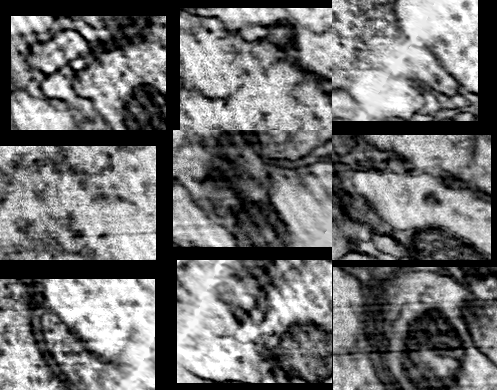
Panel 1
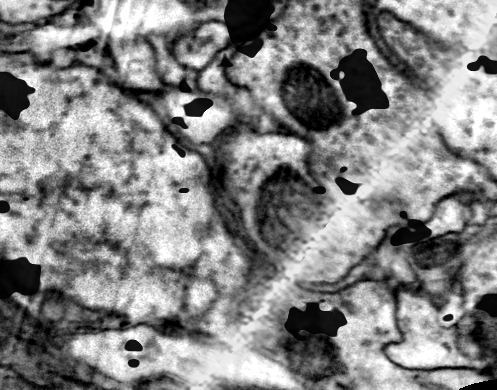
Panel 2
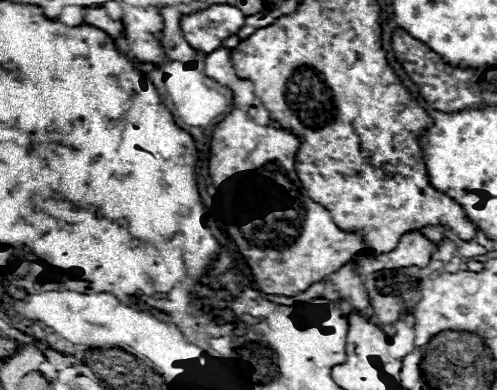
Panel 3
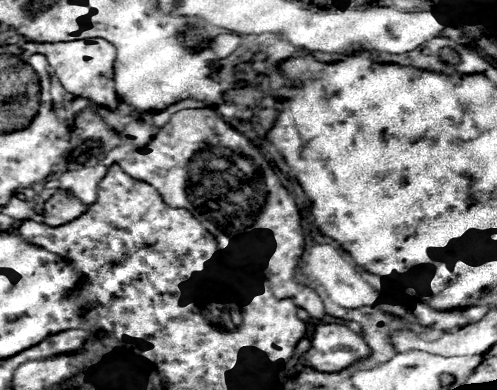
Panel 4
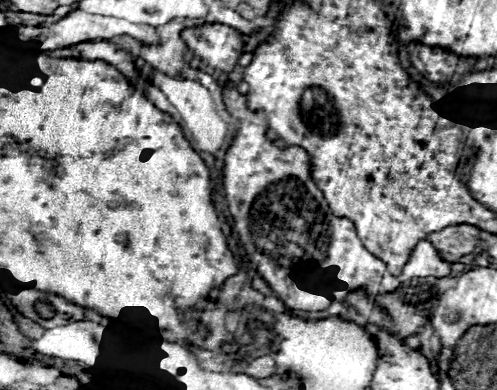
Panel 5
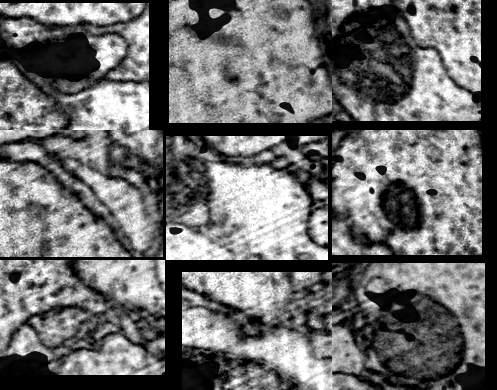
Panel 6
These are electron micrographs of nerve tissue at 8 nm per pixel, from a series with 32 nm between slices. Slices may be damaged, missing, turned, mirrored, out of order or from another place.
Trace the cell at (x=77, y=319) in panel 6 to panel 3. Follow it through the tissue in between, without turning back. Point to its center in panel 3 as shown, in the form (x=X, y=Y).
(x=436, y=234)

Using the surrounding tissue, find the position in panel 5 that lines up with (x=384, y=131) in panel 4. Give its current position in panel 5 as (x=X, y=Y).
(x=123, y=248)

